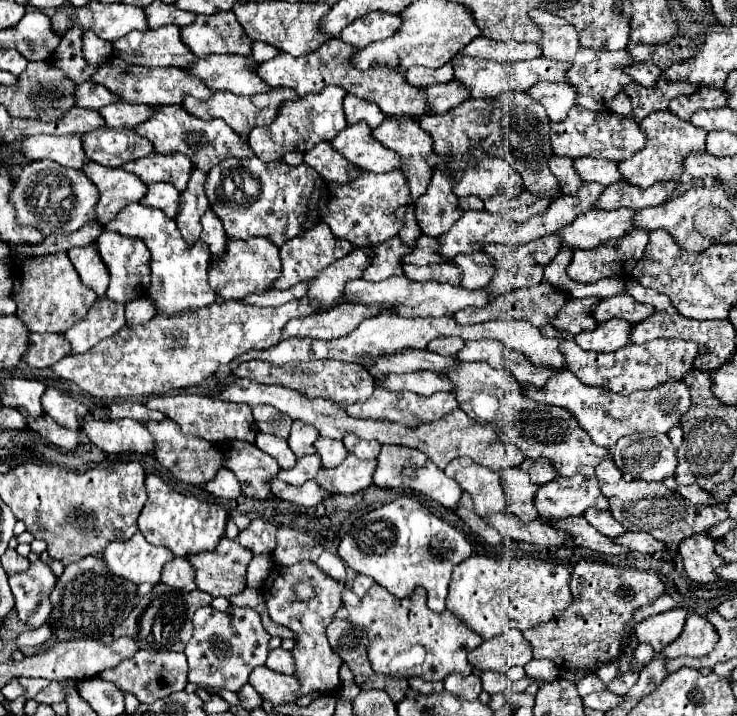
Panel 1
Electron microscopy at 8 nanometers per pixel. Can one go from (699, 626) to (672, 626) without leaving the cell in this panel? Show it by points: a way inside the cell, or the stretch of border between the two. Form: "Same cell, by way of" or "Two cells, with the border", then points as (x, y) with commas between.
Two cells, with the border (662, 652), (669, 643), (672, 643), (677, 637), (681, 636), (689, 615)

